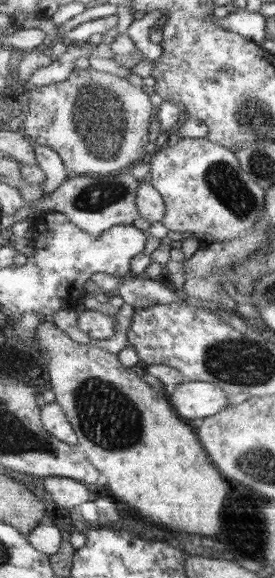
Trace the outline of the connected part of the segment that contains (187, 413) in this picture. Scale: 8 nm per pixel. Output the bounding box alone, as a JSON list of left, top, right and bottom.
[170,382,228,419]

